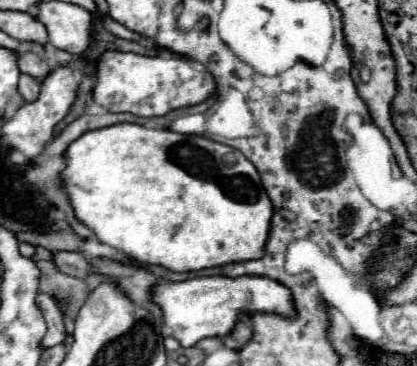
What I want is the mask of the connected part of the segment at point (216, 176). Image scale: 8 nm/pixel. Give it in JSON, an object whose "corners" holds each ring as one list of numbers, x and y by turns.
{"corners":[[120,123,120,125,110,125,104,129,88,131,80,139,76,139,68,149,68,165,64,171,64,183,66,183,76,217,86,227,90,227,102,243,122,249,128,257,136,259,138,263,162,265,170,271,186,273,186,271,200,271,200,269,208,269,208,267,220,267,220,265,228,265,228,263,250,261,250,259,258,259,258,257,262,257,262,253,266,253,266,241,270,237,270,221,274,215,274,207,270,205,268,193,262,187,260,173,238,149,216,143,208,137,182,135,182,133,176,133,170,129,148,129,148,127,134,125,134,123]]}

